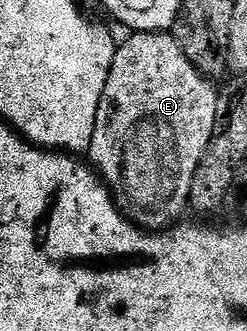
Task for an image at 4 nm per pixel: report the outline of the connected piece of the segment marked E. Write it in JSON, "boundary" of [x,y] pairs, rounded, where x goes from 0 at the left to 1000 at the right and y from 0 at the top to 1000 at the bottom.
{"boundary":[[[543,97],[478,133],[352,474],[445,574],[555,631],[530,644],[543,680],[591,698],[664,698],[721,677],[749,631],[757,644],[769,628],[773,541],[789,541],[789,517],[887,387],[879,269],[862,257],[874,254],[749,172],[741,139],[696,97]]]}

